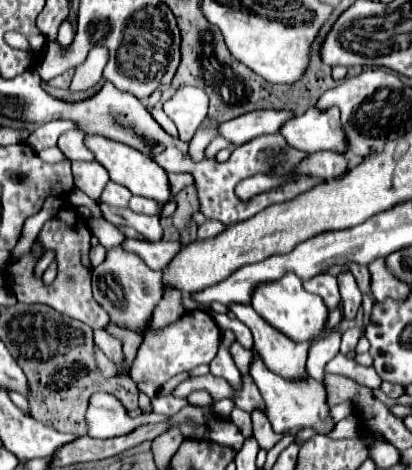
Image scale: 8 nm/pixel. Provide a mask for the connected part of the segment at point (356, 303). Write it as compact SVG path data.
M345 272L345 274L339 274L337 276L339 280L339 292L341 292L341 298L345 302L345 318L347 320L353 320L359 306L361 306L361 292L357 288L357 282L355 278L351 276L351 272Z

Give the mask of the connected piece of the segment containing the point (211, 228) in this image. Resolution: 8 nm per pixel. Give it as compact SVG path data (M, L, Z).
M207 220L207 222L199 224L199 228L197 228L197 238L215 236L215 234L221 232L221 230L225 230L225 226L223 226L221 222L217 222L217 220Z

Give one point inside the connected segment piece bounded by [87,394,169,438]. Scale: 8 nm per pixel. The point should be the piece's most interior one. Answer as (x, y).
(106, 418)

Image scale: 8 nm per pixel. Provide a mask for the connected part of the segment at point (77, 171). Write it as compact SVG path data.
M95 160L73 162L73 176L75 176L75 186L93 200L99 200L105 184L109 182L107 170Z

